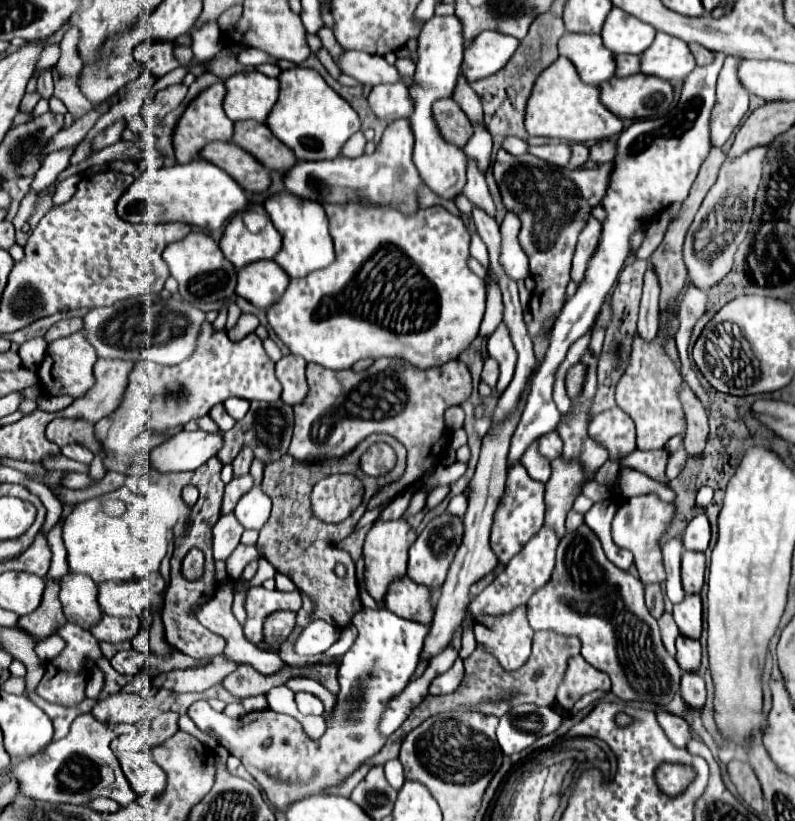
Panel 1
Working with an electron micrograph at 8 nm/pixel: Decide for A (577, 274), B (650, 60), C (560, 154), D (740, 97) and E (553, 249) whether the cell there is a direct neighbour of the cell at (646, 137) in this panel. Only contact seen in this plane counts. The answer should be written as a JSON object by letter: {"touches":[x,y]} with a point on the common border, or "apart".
{"A":{"touches":[593,254]},"B":{"touches":[688,74]},"C":"apart","D":{"touches":[714,102]},"E":{"touches":[609,183]}}

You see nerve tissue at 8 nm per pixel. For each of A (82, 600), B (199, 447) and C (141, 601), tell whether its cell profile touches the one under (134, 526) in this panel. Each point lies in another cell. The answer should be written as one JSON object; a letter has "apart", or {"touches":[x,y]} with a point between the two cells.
{"A":{"touches":[84,574]},"B":{"touches":[160,472]},"C":{"touches":[131,580]}}

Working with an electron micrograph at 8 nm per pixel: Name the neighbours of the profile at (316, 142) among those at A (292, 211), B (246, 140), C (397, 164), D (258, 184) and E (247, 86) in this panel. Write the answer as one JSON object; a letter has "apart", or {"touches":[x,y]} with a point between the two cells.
{"A":"apart","B":{"touches":[281,141]},"C":{"touches":[319,161]},"D":"apart","E":{"touches":[276,99]}}

